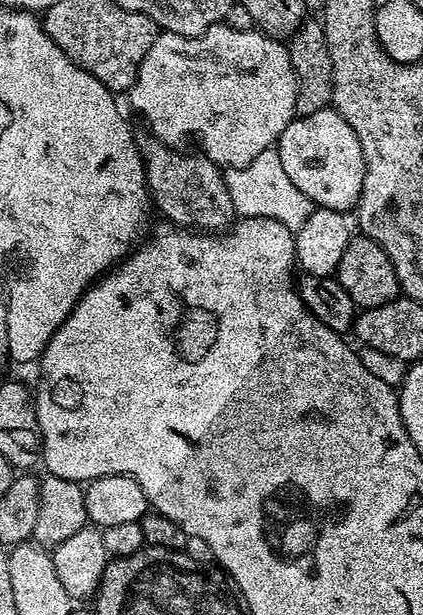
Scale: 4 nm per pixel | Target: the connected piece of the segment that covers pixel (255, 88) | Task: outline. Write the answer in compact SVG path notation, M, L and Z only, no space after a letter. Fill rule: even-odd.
M226 22L214 23L209 30L204 31L202 35L182 35L181 33L173 33L172 31L160 30L155 36L153 45L149 45L149 53L145 53L145 57L139 66L137 77L133 81L133 85L129 89L131 95L131 107L147 122L147 127L152 136L168 145L183 145L186 139L192 139L196 143L198 150L206 155L208 159L219 164L220 168L228 167L244 167L249 165L249 161L253 161L253 157L257 157L257 153L261 153L265 149L275 147L283 130L291 124L291 120L296 118L295 102L297 101L297 81L293 73L293 65L289 61L289 53L287 52L287 43L273 39L269 35L264 35L258 29L246 31L245 29L233 29L228 27Z

